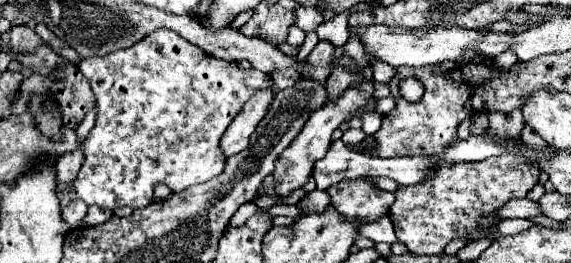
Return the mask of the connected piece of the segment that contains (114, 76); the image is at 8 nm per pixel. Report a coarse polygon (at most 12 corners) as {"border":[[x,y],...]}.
{"border":[[171,29],[89,57],[97,99],[73,181],[147,207],[219,175],[257,69]]}

